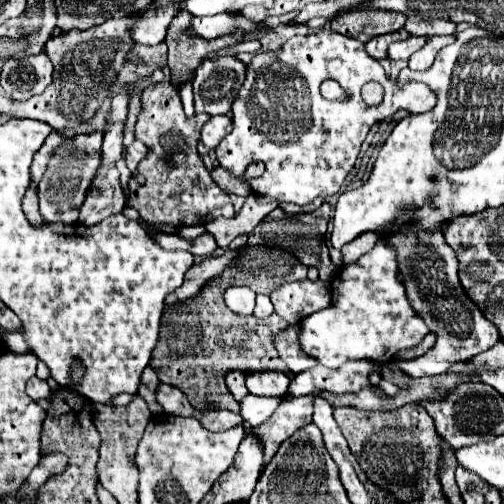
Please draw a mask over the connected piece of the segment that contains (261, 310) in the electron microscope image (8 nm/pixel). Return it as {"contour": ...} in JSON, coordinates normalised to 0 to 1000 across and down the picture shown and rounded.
{"contour":[[[514,583],[510,587],[510,607],[506,607],[506,627],[538,627],[542,623],[542,603],[534,595],[534,587]]]}

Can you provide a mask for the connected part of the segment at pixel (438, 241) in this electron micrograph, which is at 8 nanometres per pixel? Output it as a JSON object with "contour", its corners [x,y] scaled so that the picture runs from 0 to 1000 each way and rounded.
{"contour":[[[804,460],[772,476],[788,496],[792,536],[800,548],[800,563],[808,571],[808,591],[847,639],[859,663],[867,663],[867,683],[839,706],[823,714],[796,718],[796,738],[812,750],[859,746],[883,738],[895,722],[911,714],[935,714],[938,706],[978,690],[990,679],[990,663],[982,643],[958,631],[954,615],[927,591],[907,552],[907,512],[903,500],[879,476],[879,460],[863,464],[843,460]]]}

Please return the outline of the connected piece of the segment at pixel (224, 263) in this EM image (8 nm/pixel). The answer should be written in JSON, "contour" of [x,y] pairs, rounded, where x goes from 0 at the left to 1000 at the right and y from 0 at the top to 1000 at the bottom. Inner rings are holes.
{"contour":[[[450,496],[438,508],[419,508],[419,512],[407,512],[407,516],[391,520],[391,524],[383,524],[367,544],[363,567],[355,567],[355,575],[343,575],[339,583],[331,583],[327,603],[343,607],[347,599],[359,599],[359,595],[391,587],[395,575],[403,571],[403,563],[411,556],[419,556],[423,548],[438,544],[442,532],[450,532],[462,520],[466,508],[470,508],[470,496]]]}

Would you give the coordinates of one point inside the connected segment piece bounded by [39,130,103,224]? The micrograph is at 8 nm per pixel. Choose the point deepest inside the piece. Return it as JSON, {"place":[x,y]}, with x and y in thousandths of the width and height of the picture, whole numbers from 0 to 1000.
{"place":[147,325]}

